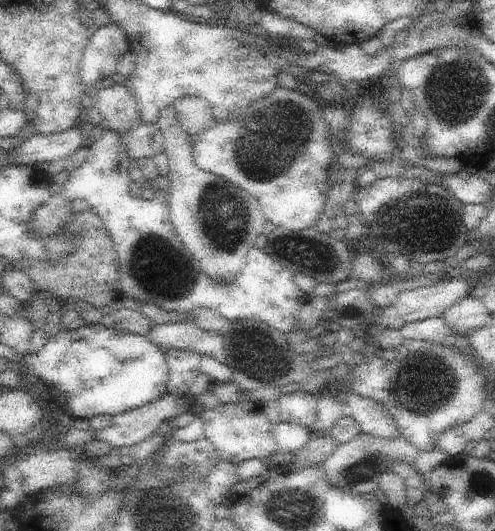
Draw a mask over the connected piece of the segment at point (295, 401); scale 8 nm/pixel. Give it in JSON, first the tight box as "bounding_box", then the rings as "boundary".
{"bounding_box":[279,390,318,429],"boundary":[[[305,390],[283,394],[279,399],[280,419],[313,429],[318,414],[317,397]]]}

